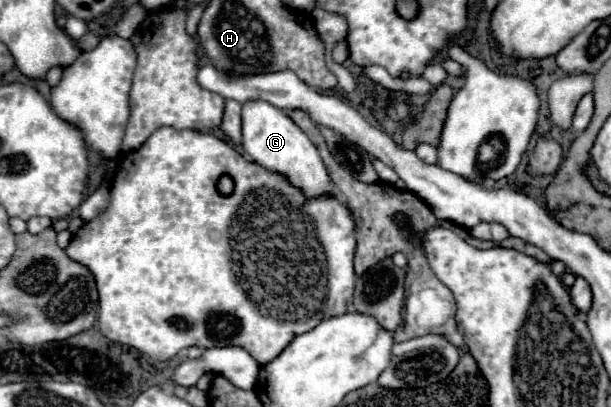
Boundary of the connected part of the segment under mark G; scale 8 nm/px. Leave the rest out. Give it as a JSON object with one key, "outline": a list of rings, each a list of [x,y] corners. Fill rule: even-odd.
{"outline":[[[248,101],[242,107],[242,149],[248,159],[266,167],[268,171],[282,173],[290,179],[292,185],[304,191],[306,197],[316,195],[336,195],[336,189],[326,173],[326,167],[302,129],[286,115],[286,111],[270,105],[268,101]]]}

